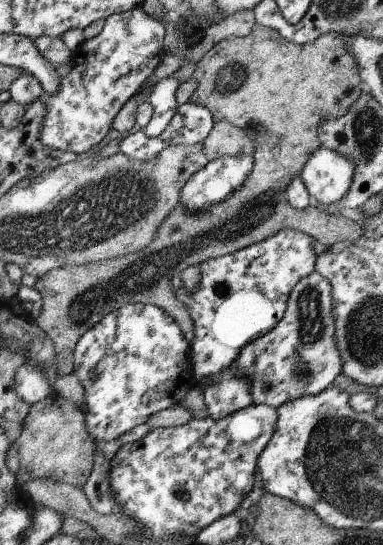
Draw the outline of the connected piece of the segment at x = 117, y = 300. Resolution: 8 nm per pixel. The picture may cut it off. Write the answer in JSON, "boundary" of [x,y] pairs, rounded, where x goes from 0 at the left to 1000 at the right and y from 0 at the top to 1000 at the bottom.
{"boundary":[[[668,42],[650,64],[603,66],[577,73],[514,112],[514,127],[504,141],[517,149],[517,161],[496,185],[540,196],[561,226],[577,220],[601,222],[666,259],[655,321],[634,332],[637,343],[624,352],[514,396],[496,396],[470,372],[415,413],[397,446],[355,466],[334,464],[321,472],[292,472],[274,479],[238,479],[211,490],[151,490],[99,512],[89,527],[110,541],[112,560],[107,578],[91,593],[136,626],[154,690],[193,681],[193,642],[209,618],[269,587],[285,572],[332,558],[399,558],[436,571],[460,585],[499,637],[512,618],[512,598],[493,567],[457,545],[457,532],[446,523],[446,510],[473,505],[493,486],[514,486],[559,472],[603,466],[661,444],[681,442],[755,418],[812,429],[833,446],[859,451],[893,442],[927,442],[950,431],[945,407],[880,394],[854,396],[825,378],[796,385],[770,383],[752,371],[749,356],[755,339],[773,327],[786,325],[789,312],[796,310],[817,279],[843,266],[836,251],[838,228],[896,215],[956,169],[943,150],[935,112],[909,88],[911,75],[906,66],[864,59],[838,66],[817,81],[786,83],[749,75],[713,51]]]}

